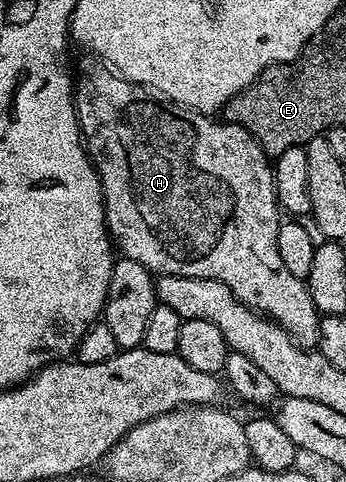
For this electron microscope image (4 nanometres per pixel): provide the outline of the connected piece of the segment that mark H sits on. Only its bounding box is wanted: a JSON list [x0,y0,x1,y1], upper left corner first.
[74,58,320,350]

